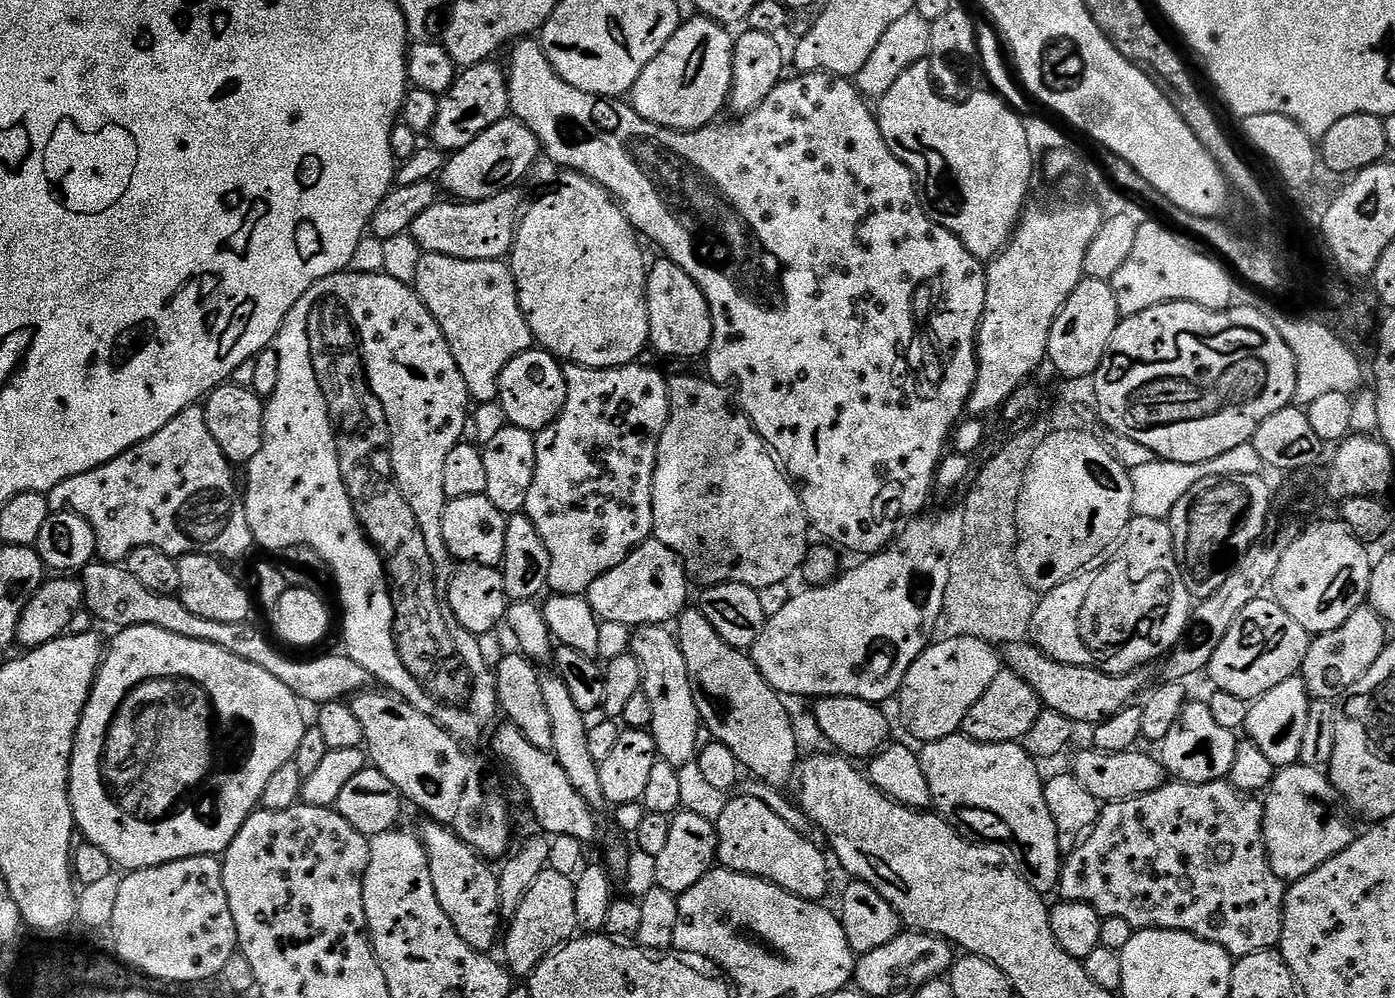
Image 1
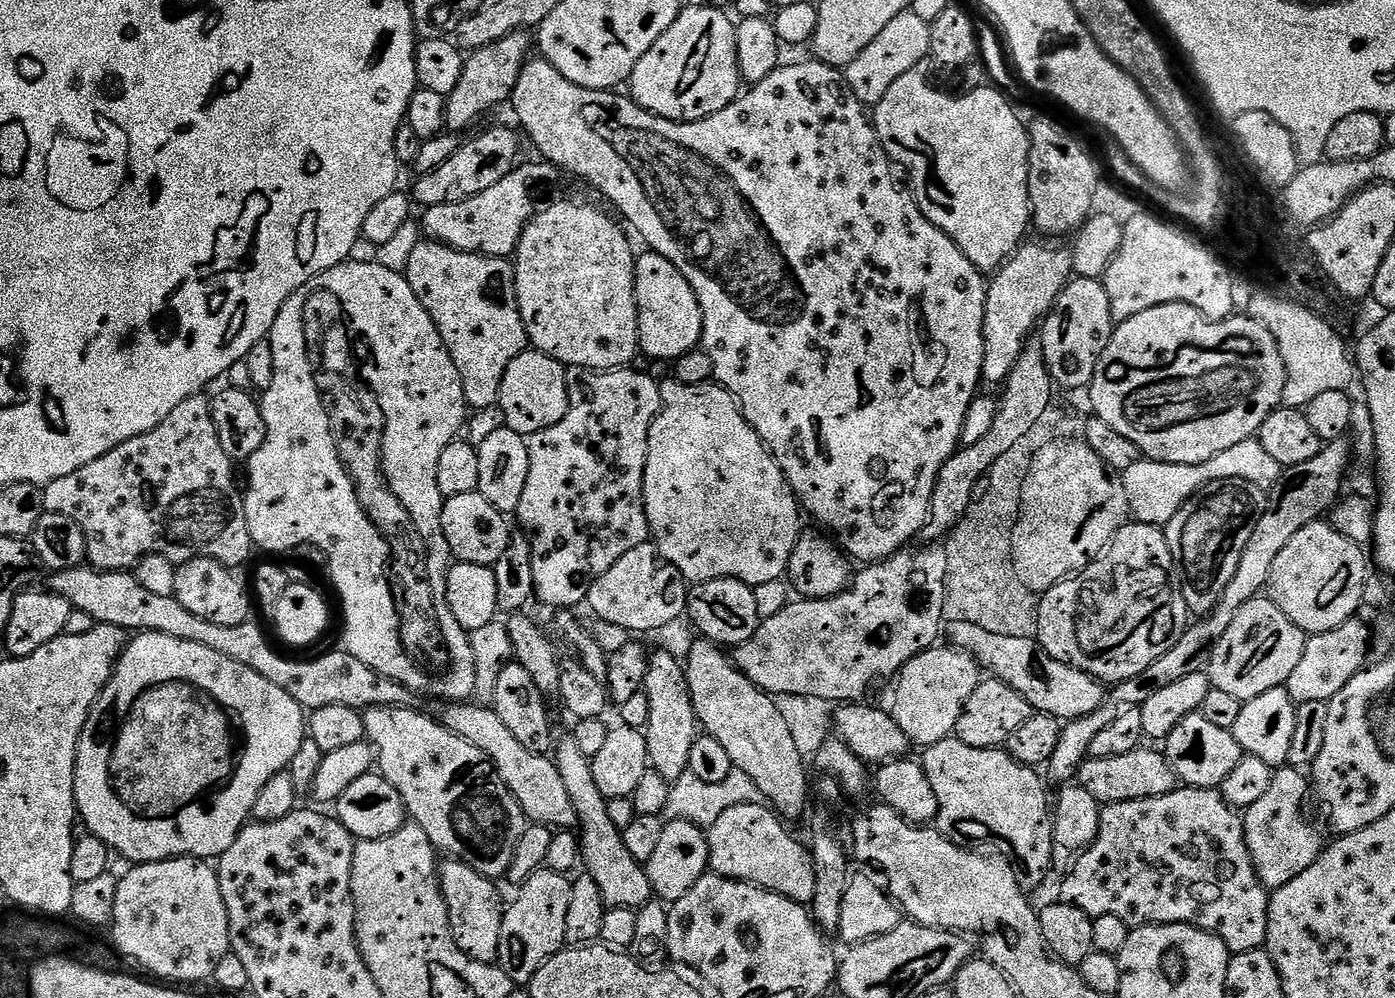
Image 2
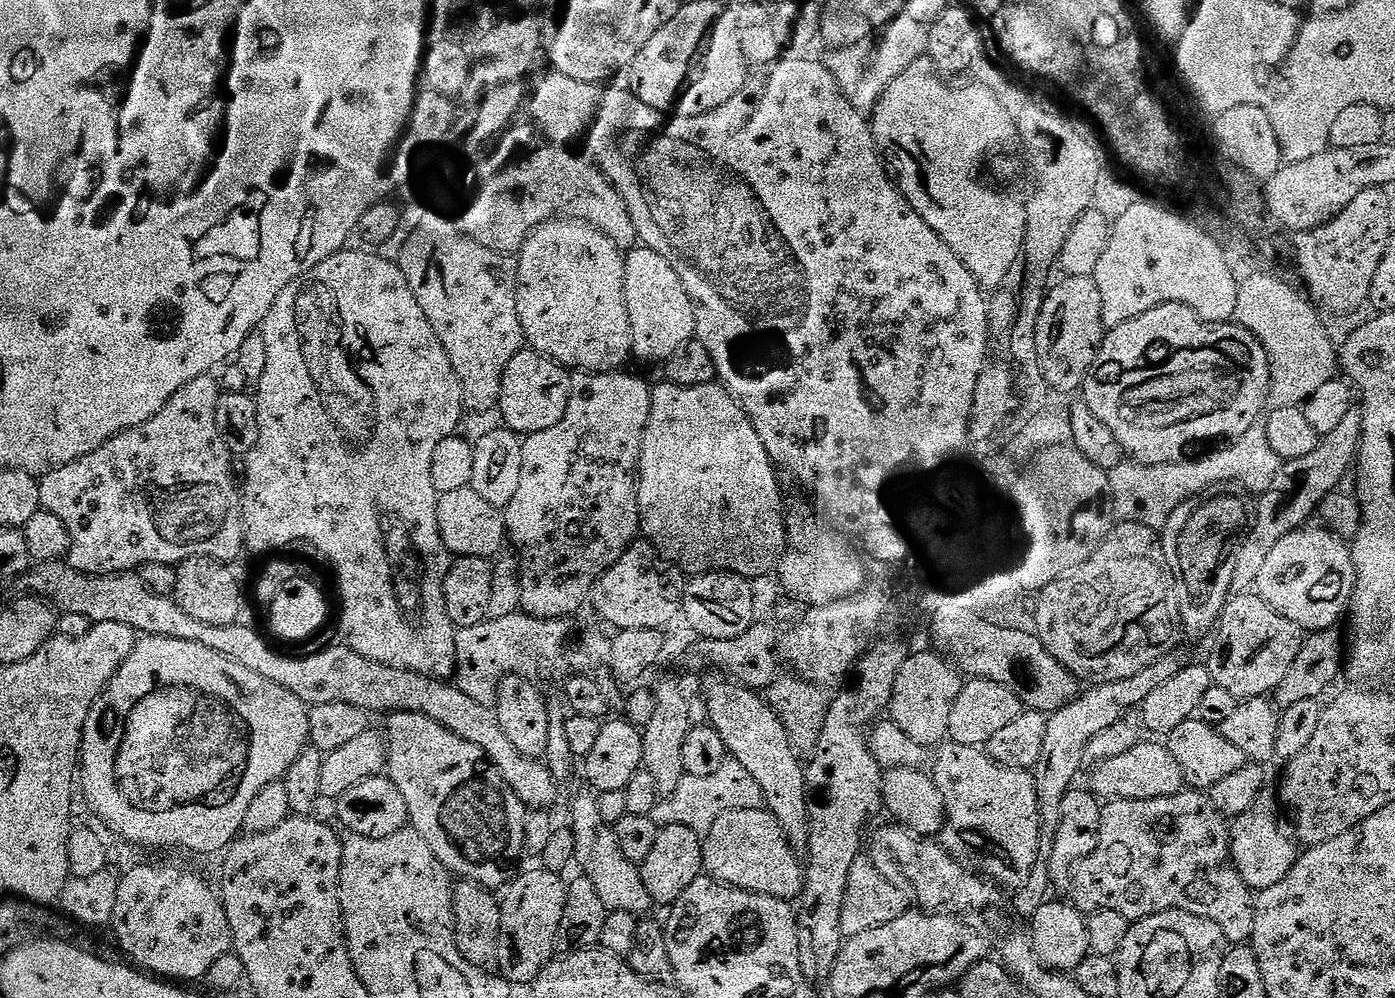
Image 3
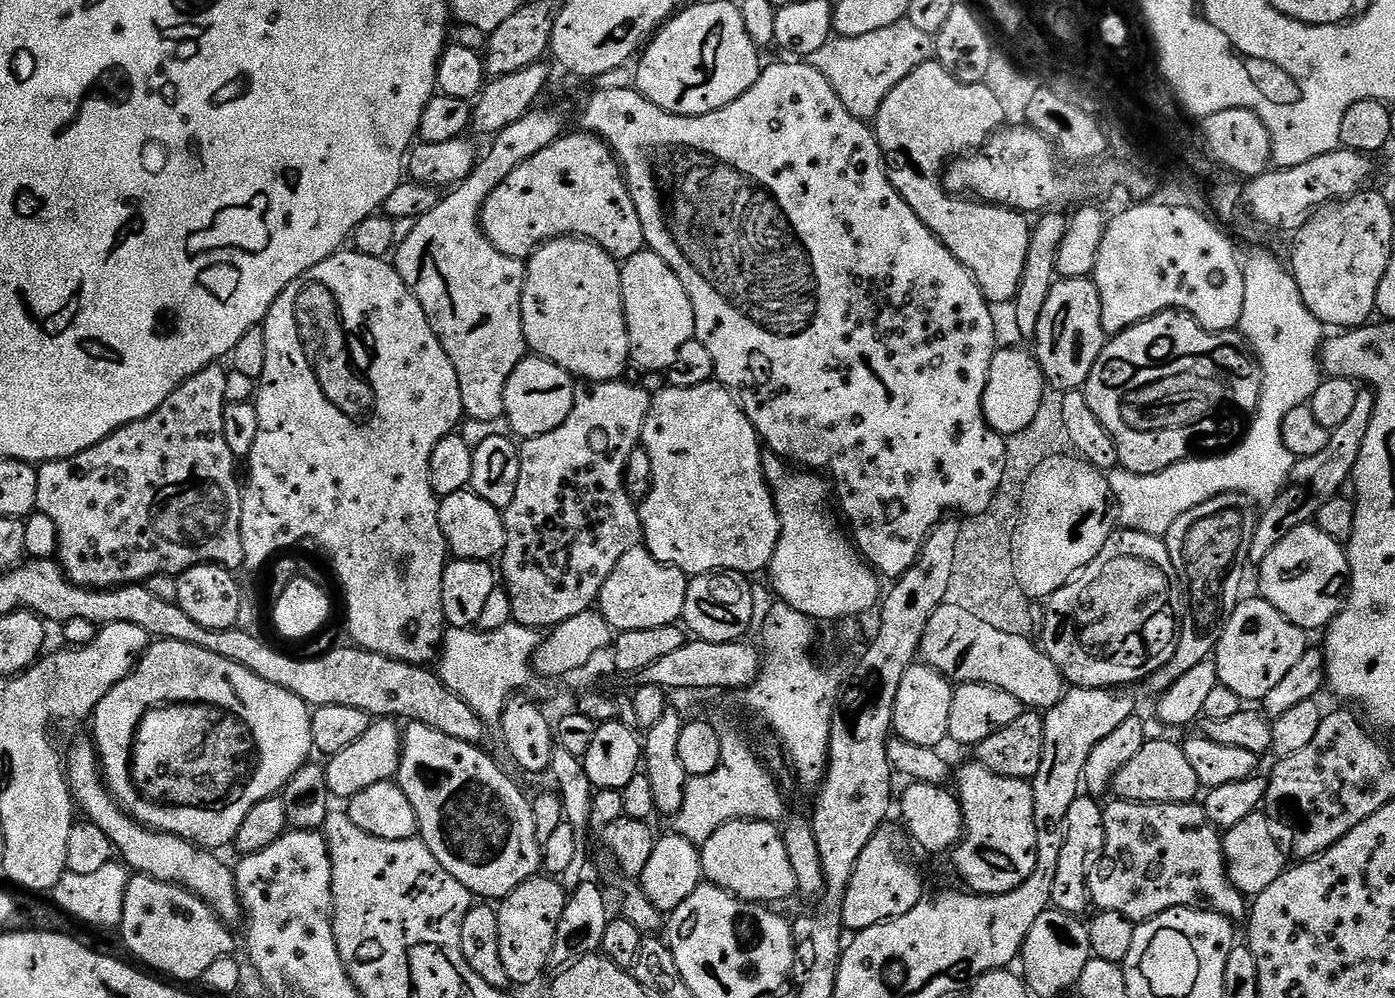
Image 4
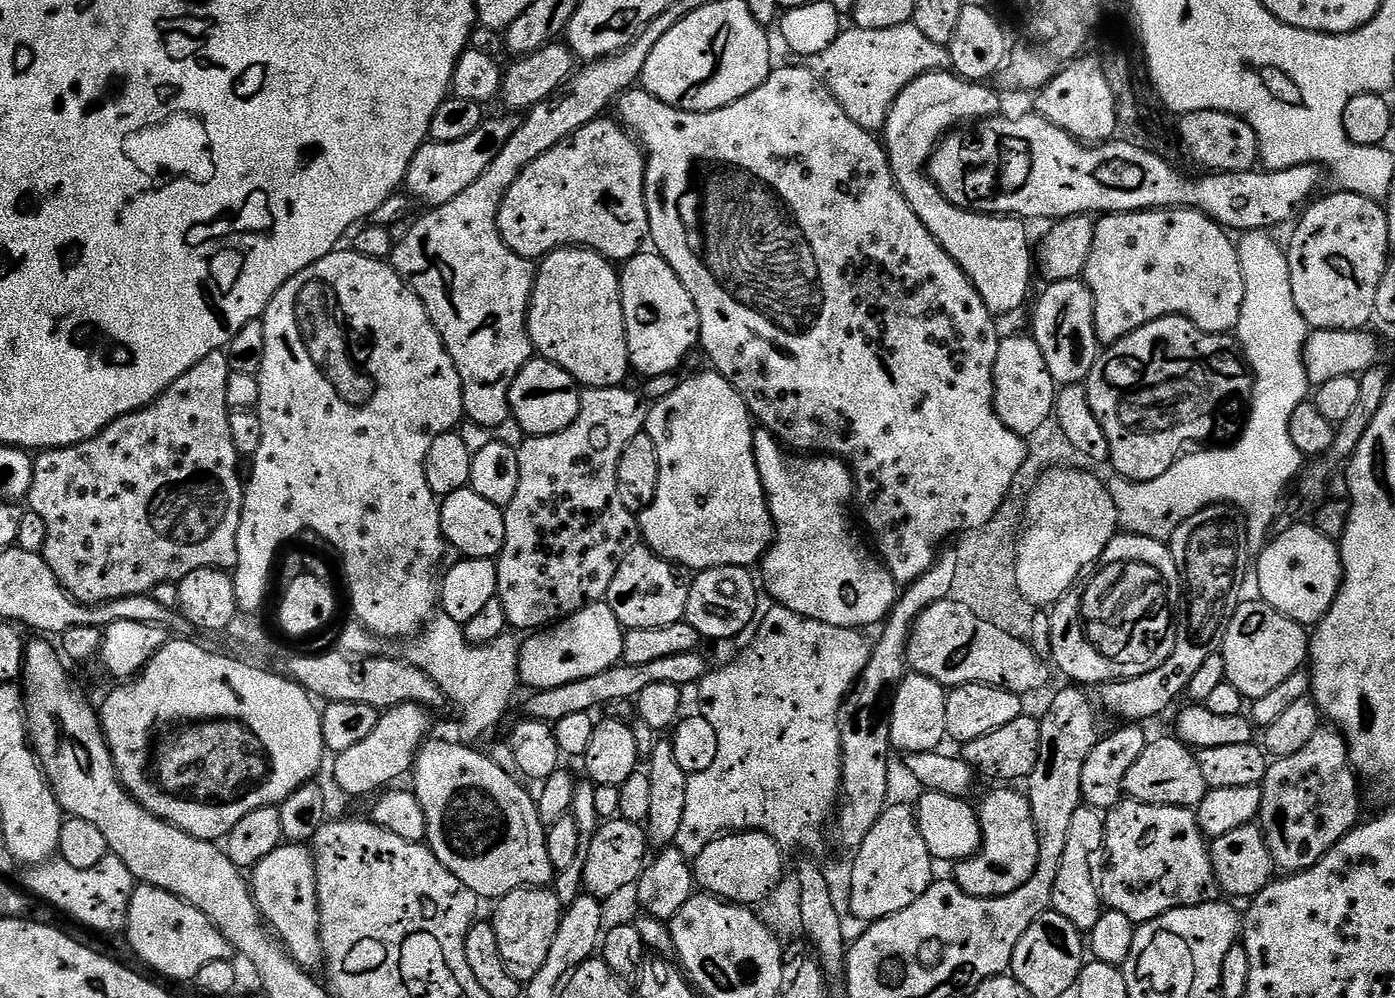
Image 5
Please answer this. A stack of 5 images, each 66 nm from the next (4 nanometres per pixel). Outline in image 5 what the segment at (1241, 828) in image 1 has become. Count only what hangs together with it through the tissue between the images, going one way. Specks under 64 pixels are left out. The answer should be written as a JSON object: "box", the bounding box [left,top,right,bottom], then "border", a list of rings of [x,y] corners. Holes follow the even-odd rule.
{"box":[1098,798,1216,926],"border":[[[1131,798],[1121,799],[1120,803],[1105,815],[1102,852],[1103,855],[1108,855],[1108,865],[1105,866],[1104,873],[1099,873],[1098,876],[1098,887],[1103,907],[1118,914],[1126,914],[1126,918],[1130,918],[1132,923],[1137,926],[1144,924],[1148,920],[1158,918],[1175,908],[1193,908],[1195,904],[1205,903],[1211,897],[1208,895],[1214,892],[1216,888],[1216,876],[1212,873],[1210,844],[1204,833],[1200,831],[1195,811],[1190,808],[1175,808],[1174,806],[1162,806],[1161,804],[1144,804],[1141,800],[1133,800]]]}

